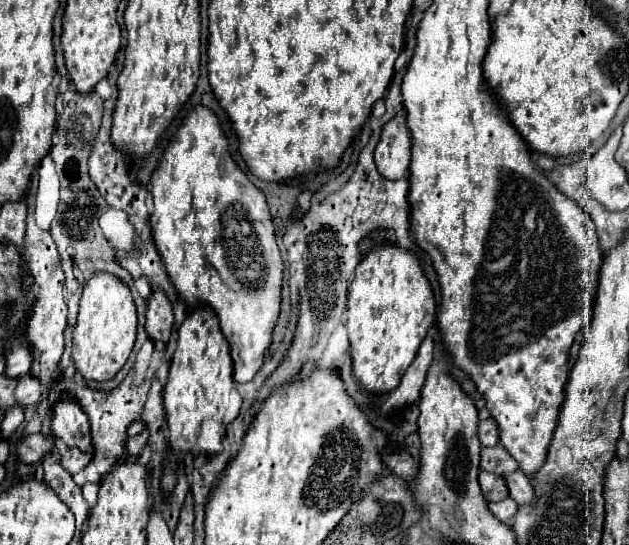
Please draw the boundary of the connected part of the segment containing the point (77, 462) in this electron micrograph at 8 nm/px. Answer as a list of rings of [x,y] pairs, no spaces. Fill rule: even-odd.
[[[67,448],[63,450],[63,456],[61,456],[61,464],[65,464],[65,470],[71,476],[85,470],[89,466],[89,460],[91,460],[91,452],[81,452],[77,448]]]

